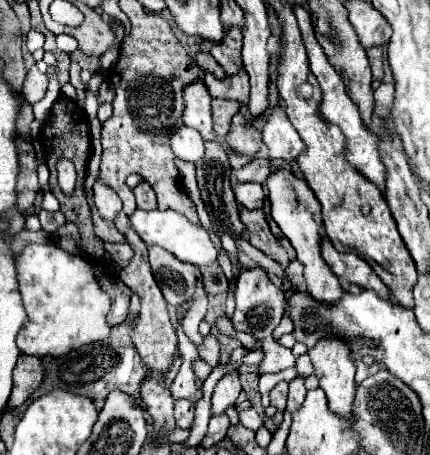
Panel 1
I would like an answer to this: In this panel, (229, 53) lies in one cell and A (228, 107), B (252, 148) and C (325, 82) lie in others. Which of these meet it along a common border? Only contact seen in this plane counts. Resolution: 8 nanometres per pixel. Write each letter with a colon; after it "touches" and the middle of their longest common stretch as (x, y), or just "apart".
A: apart
B: apart
C: apart

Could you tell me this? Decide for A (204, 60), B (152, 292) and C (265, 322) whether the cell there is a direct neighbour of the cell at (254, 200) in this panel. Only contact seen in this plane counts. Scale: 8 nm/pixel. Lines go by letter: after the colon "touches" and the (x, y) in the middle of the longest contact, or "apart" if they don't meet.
A: apart
B: apart
C: apart

